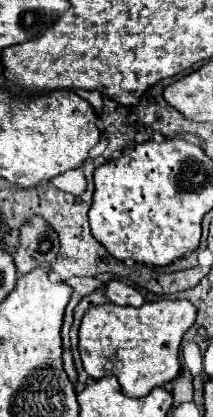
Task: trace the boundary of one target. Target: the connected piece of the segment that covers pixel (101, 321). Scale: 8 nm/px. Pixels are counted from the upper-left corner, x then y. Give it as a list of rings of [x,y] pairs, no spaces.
[[[189,300],[145,302],[141,308],[99,304],[85,312],[79,328],[79,352],[91,378],[117,376],[125,396],[143,398],[153,388],[179,376],[179,344],[195,322],[195,306]]]

